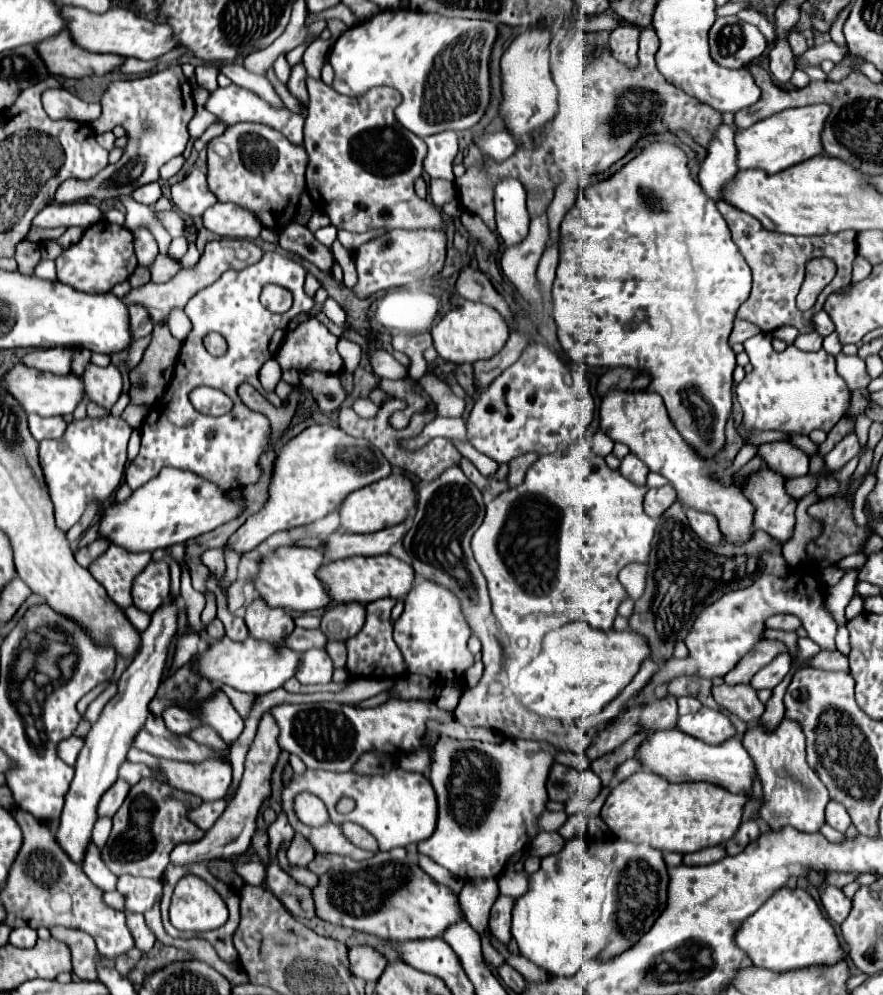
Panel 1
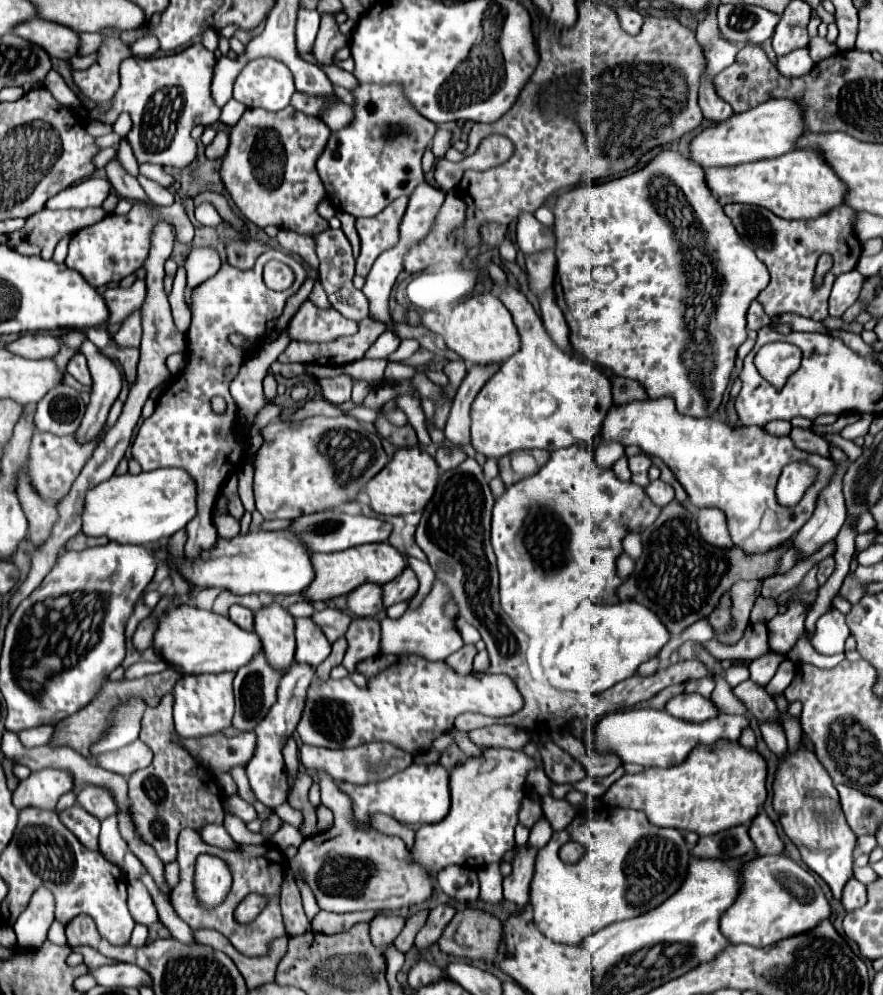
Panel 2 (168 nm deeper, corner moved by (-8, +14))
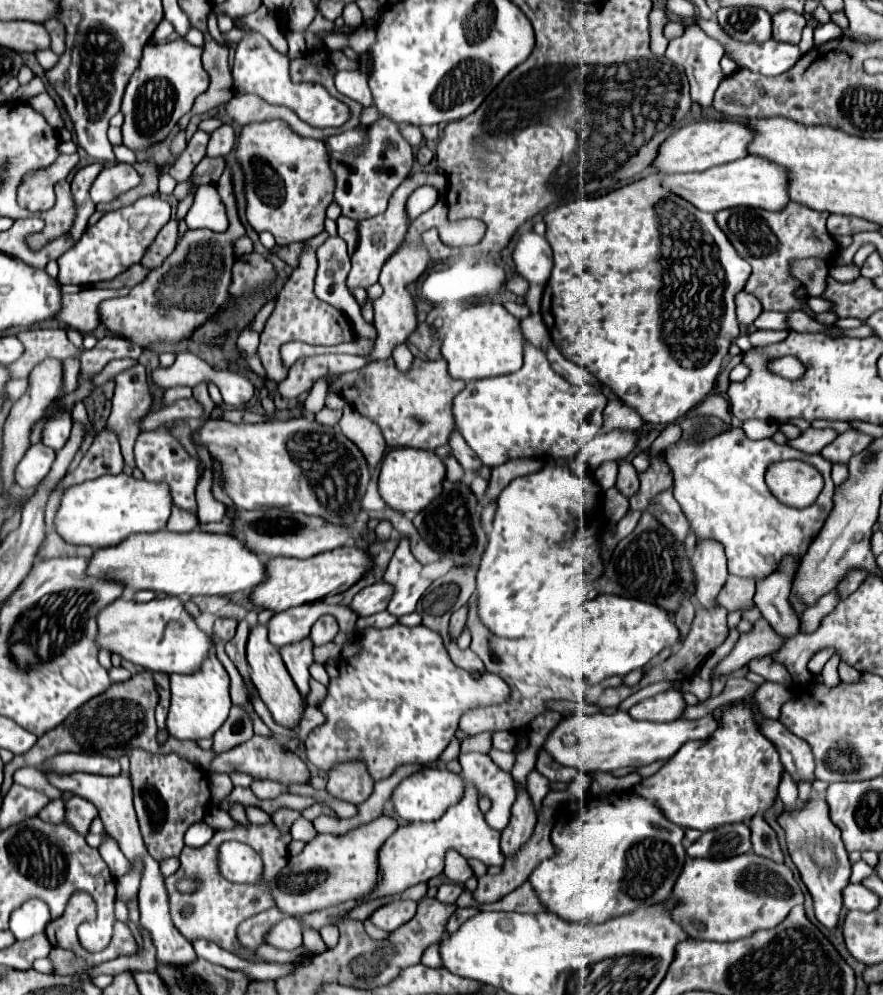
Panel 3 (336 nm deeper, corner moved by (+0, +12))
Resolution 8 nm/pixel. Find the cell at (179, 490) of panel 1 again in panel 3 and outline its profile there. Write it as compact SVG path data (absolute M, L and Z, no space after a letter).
M124 473L102 475L98 479L68 487L62 493L60 507L54 517L56 533L70 545L88 545L94 549L122 543L132 533L154 533L166 527L172 497L164 483L134 479Z

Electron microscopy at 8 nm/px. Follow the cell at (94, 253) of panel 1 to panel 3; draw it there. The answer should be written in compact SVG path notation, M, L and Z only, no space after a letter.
M158 195L142 197L128 207L106 213L94 227L86 229L86 233L74 247L70 247L58 259L58 267L60 267L58 283L94 285L98 281L114 279L118 273L126 271L130 265L142 259L144 251L154 241L158 231L168 223L168 219L170 219L170 205Z

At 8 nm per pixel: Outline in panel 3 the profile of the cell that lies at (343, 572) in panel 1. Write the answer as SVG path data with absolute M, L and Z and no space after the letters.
M354 545L338 547L334 551L326 551L322 555L314 555L308 559L272 557L266 561L266 583L262 587L254 587L254 591L250 593L250 601L260 609L270 609L278 613L290 607L320 601L326 595L344 593L368 569L370 569L370 559L366 555L366 549L360 549Z

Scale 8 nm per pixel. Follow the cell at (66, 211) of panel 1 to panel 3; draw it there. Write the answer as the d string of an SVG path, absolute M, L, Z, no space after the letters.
M112 163L94 181L90 197L94 203L108 203L140 183L140 175L128 163Z

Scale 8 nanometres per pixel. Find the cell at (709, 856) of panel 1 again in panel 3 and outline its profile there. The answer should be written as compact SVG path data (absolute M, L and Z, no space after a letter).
M746 823L722 825L712 831L706 831L698 841L694 841L686 853L688 857L704 859L728 859L734 855L748 853L752 849L750 829Z

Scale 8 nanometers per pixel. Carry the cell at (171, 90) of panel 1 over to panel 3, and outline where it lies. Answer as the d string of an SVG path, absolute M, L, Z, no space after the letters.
M182 39L158 45L148 43L144 47L142 61L134 71L122 99L122 133L126 147L132 151L146 151L156 143L162 143L172 127L192 109L194 99L210 85L210 77L202 67L200 55L200 47L194 47Z

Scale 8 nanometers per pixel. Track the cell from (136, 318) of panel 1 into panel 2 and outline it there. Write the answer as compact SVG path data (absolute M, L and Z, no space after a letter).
M138 309L122 323L120 331L114 335L114 341L124 347L140 347L140 337L142 337L142 321Z

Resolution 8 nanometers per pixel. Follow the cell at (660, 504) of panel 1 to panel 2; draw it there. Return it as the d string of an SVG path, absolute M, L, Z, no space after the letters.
M652 481L648 487L646 487L646 493L648 493L648 497L658 505L658 507L664 507L664 505L668 505L672 499L674 499L674 489L672 489L672 485L668 485L668 483L664 483L664 481Z

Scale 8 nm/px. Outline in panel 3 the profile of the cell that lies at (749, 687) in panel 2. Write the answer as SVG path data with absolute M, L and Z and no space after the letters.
M766 719L762 723L762 733L776 745L780 753L780 761L784 763L786 771L792 775L794 783L800 785L802 781L812 783L814 777L814 757L810 745L790 733L780 721Z

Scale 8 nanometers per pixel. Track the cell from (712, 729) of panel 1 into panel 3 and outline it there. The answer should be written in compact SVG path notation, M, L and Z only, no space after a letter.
M664 691L650 699L644 699L628 709L634 719L646 721L676 721L684 713L684 699L680 691Z

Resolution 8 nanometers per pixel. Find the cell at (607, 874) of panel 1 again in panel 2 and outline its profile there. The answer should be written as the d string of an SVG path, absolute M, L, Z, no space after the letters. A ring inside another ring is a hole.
M614 807L600 815L582 813L570 823L570 827L554 833L550 843L536 855L534 877L530 883L532 921L534 925L538 925L540 933L550 941L558 941L562 945L580 945L580 941L586 939L590 933L618 921L634 919L664 903L684 883L688 863L690 853L682 833L678 829L654 827L640 811ZM572 839L578 841L586 849L586 853L576 865L566 865L560 861L558 849Z

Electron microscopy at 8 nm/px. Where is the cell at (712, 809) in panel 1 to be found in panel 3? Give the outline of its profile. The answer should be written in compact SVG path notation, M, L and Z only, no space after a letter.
M732 703L722 709L714 735L684 743L674 759L652 777L642 779L634 793L656 801L672 823L704 833L726 823L748 823L758 811L770 809L776 801L782 773L778 751L754 721L752 705Z

